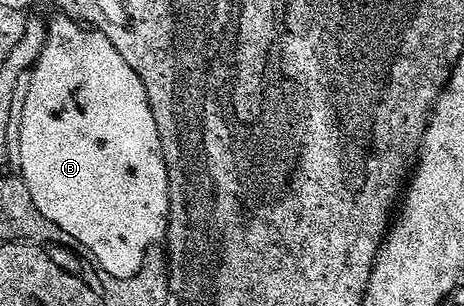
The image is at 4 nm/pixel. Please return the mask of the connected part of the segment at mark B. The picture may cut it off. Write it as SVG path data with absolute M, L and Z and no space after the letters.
M61 19L62 21L50 21L46 27L46 42L44 51L39 55L34 68L29 70L28 80L25 82L26 94L24 95L24 111L21 115L20 125L20 159L17 161L17 168L22 168L27 180L39 179L40 182L33 182L30 185L32 203L40 211L40 215L50 213L54 217L52 223L60 227L60 231L67 231L76 239L76 243L83 250L94 256L94 261L103 269L106 277L116 277L119 282L125 283L135 273L141 273L144 269L142 260L146 257L146 252L154 244L161 242L166 235L166 223L160 223L156 219L150 219L148 215L148 201L144 201L144 189L134 189L134 179L132 179L132 131L120 131L120 113L147 113L150 109L148 95L144 91L144 83L140 83L140 75L128 63L124 63L124 55L116 51L116 47L99 29L87 27L73 19Z

